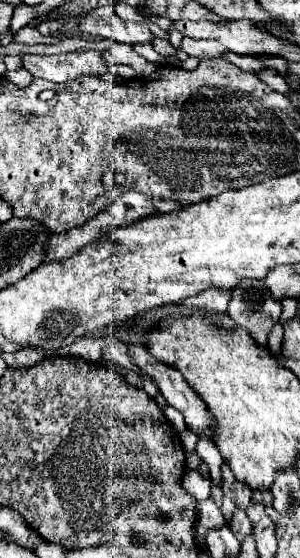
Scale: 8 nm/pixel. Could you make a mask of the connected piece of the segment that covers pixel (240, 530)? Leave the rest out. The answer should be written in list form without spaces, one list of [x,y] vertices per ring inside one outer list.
[[[235,509],[233,517],[231,517],[231,529],[239,541],[243,541],[253,531],[253,525],[251,525],[249,517],[245,515],[245,509]]]

